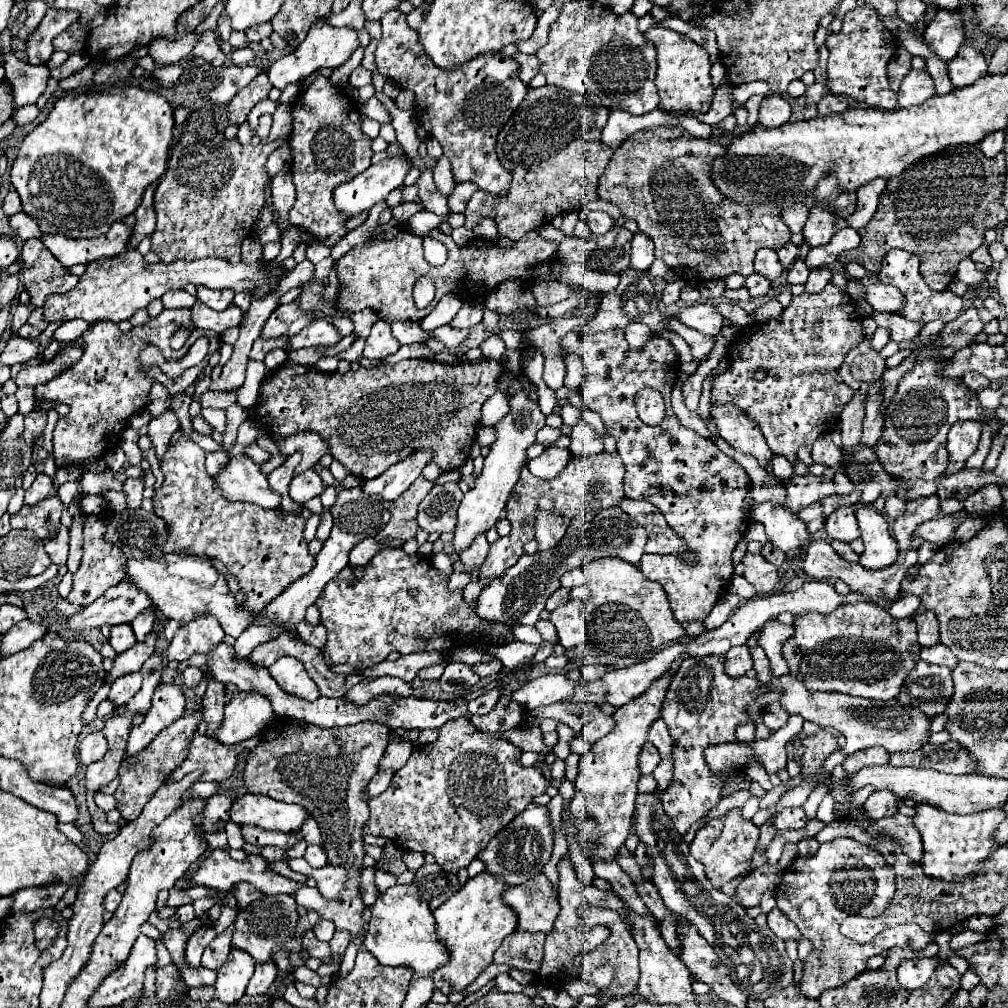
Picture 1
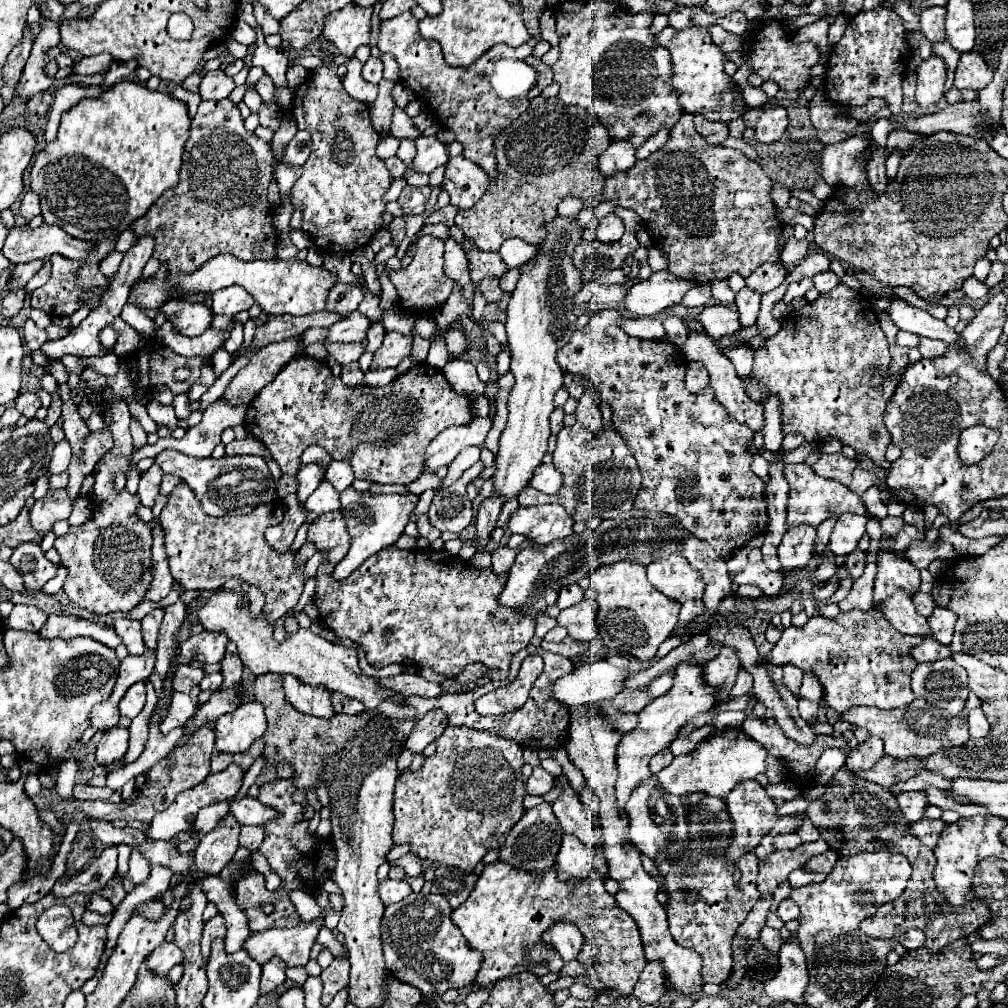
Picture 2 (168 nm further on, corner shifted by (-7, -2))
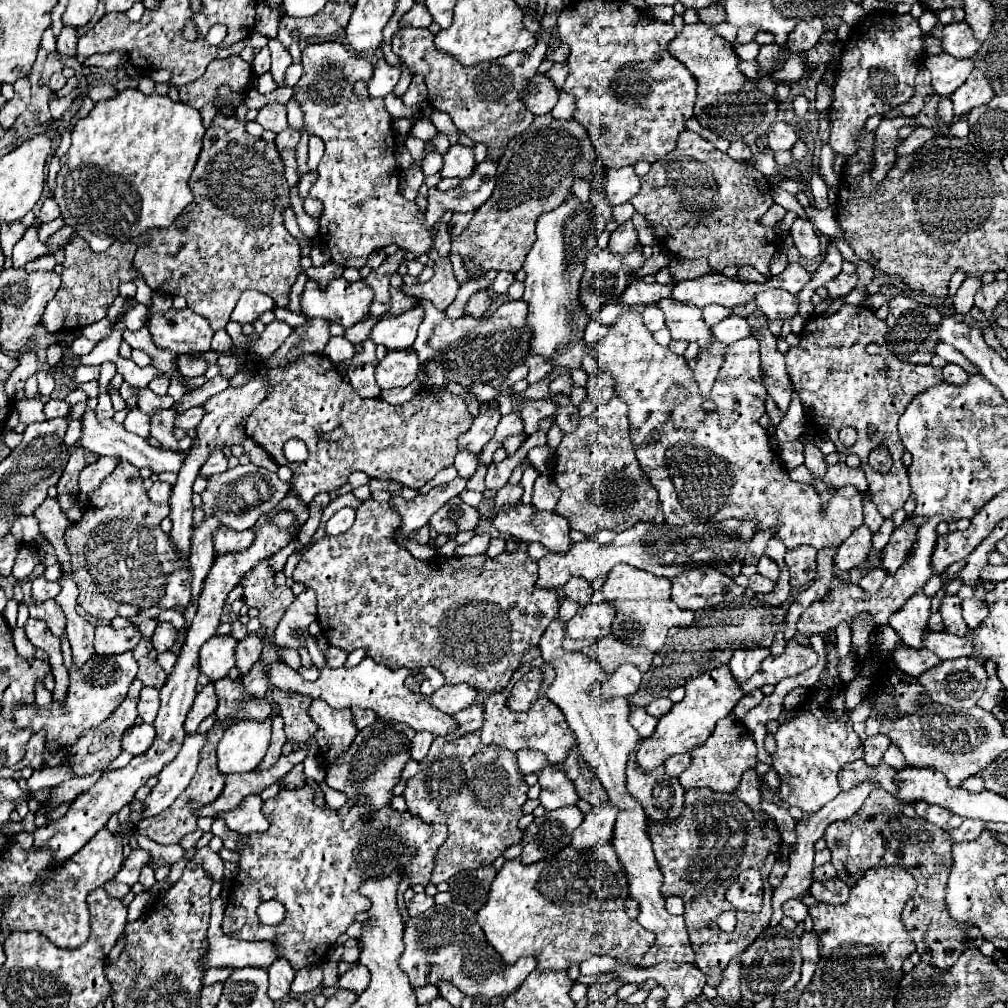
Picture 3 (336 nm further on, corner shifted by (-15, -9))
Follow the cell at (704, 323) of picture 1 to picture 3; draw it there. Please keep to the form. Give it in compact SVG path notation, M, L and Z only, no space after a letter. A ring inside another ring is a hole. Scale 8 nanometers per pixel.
M732 314L732 316L724 318L722 322L718 322L716 326L712 326L712 334L714 334L716 340L724 342L726 346L730 346L730 344L750 336L750 328L748 328L746 318Z

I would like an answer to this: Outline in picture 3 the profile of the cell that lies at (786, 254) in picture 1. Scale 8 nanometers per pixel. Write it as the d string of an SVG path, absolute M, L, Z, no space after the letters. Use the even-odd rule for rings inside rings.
M798 218L792 228L792 238L794 238L794 246L798 248L800 256L808 258L808 260L814 260L818 254L820 254L820 240L816 236L816 230L814 226L810 224L810 220L806 218Z

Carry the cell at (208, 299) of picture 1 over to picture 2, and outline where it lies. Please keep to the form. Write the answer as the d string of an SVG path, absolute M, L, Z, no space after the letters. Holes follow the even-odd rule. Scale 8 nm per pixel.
M224 287L212 293L212 311L216 315L234 317L240 311L248 311L254 305L254 297L244 287Z

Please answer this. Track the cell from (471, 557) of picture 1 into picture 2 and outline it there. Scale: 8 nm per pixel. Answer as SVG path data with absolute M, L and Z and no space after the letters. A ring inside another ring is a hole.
M490 495L480 505L478 515L476 515L476 531L478 531L476 543L478 543L478 549L484 549L488 545L490 533L496 527L496 521L498 521L502 505L504 505L504 497L502 495Z

